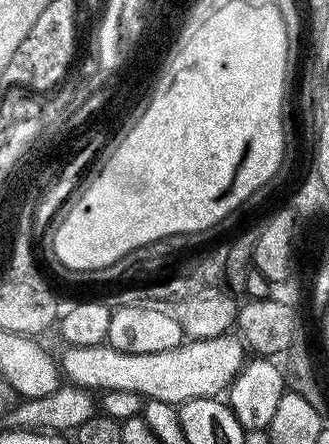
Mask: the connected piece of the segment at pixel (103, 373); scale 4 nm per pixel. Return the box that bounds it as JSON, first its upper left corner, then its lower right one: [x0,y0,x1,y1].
[60,333,248,405]

